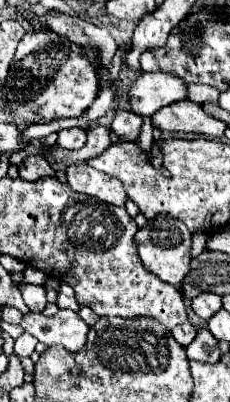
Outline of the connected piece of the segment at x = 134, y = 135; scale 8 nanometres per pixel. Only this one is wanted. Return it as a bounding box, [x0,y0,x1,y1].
[110,111,142,143]

